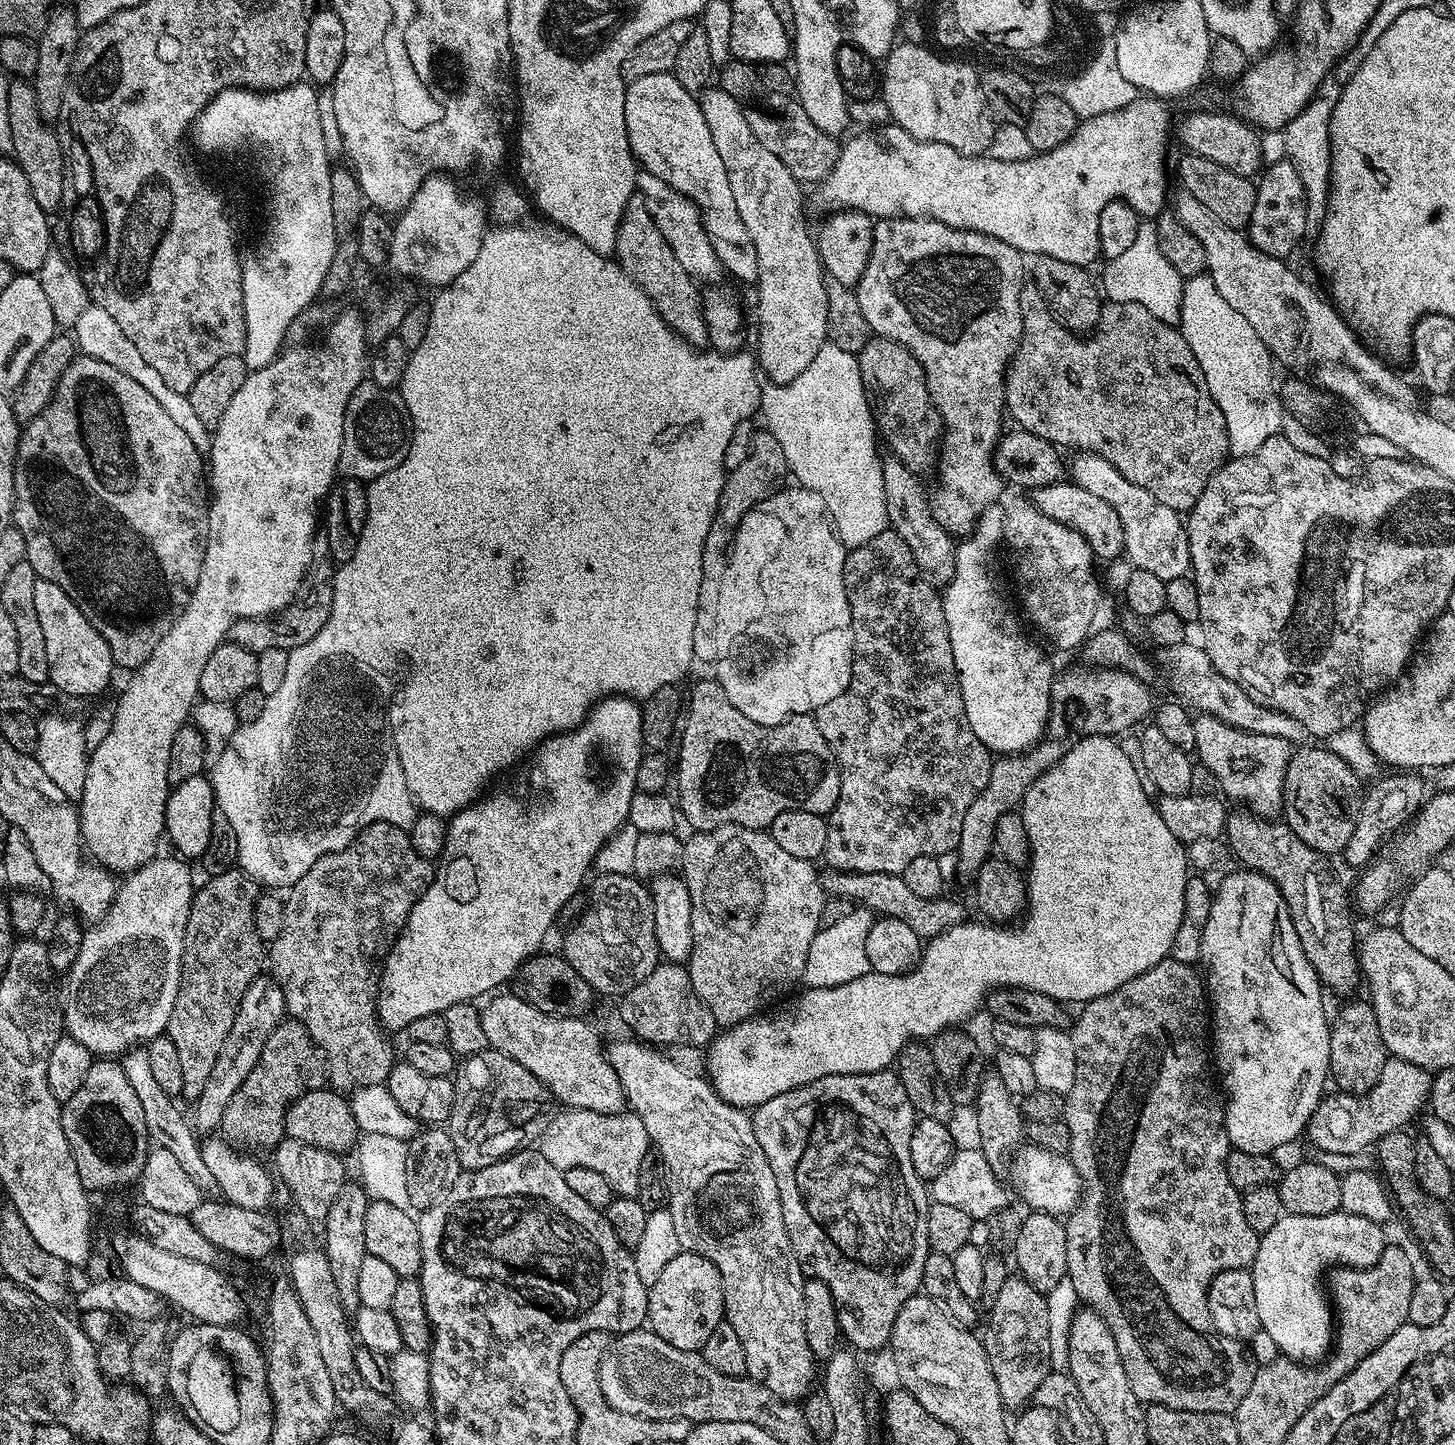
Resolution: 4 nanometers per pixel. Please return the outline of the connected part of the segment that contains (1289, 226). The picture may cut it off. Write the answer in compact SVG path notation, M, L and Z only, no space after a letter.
M1284 159L1278 163L1269 165L1260 175L1257 181L1255 194L1254 211L1246 226L1246 234L1249 243L1255 245L1260 252L1267 256L1288 258L1301 242L1302 238L1307 237L1307 198L1305 196L1302 180L1294 164L1289 159Z

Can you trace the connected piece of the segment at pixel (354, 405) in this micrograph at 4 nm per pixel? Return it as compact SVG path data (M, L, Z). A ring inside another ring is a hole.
M365 382L350 394L344 415L344 441L340 455L341 477L361 482L377 480L382 474L394 470L406 458L410 443L408 408L395 388L383 388Z

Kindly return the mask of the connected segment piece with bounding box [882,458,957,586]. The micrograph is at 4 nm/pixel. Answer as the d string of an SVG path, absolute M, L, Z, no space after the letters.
M888 458L883 461L882 482L884 483L884 497L886 498L886 520L890 522L891 531L898 534L898 538L902 538L902 542L906 542L906 546L910 546L910 554L914 554L914 562L918 562L918 566L922 570L922 574L934 586L944 586L950 578L956 573L954 566L954 558L956 557L957 541L936 521L932 513L929 493L924 492L924 488L920 485L921 477L909 470L902 461L895 458Z

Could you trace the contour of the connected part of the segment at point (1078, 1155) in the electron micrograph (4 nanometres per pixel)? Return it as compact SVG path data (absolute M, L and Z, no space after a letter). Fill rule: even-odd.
M1174 959L1158 962L1158 966L1150 966L1146 974L1138 974L1138 978L1130 978L1118 990L1106 994L1102 998L1087 1001L1079 1009L1080 1017L1075 1017L1070 1028L1074 1042L1074 1058L1076 1073L1074 1086L1066 1094L1065 1112L1062 1123L1070 1130L1070 1146L1067 1157L1074 1170L1078 1170L1080 1179L1080 1202L1071 1216L1067 1217L1066 1230L1066 1279L1072 1283L1076 1291L1077 1301L1081 1305L1093 1308L1110 1326L1110 1334L1114 1334L1114 1346L1118 1346L1118 1354L1122 1358L1122 1366L1126 1370L1126 1378L1130 1378L1130 1390L1139 1398L1140 1403L1161 1404L1179 1412L1226 1412L1235 1413L1238 1402L1246 1398L1250 1390L1250 1382L1254 1382L1256 1368L1239 1340L1231 1340L1216 1329L1210 1318L1208 1305L1208 1287L1219 1272L1251 1269L1254 1254L1258 1254L1261 1233L1250 1230L1246 1218L1242 1214L1241 1189L1230 1182L1230 1174L1226 1174L1226 1162L1230 1145L1228 1131L1224 1125L1225 1105L1216 1097L1216 1088L1212 1085L1210 1068L1210 1020L1206 1015L1206 984L1201 973L1190 964L1183 964Z

